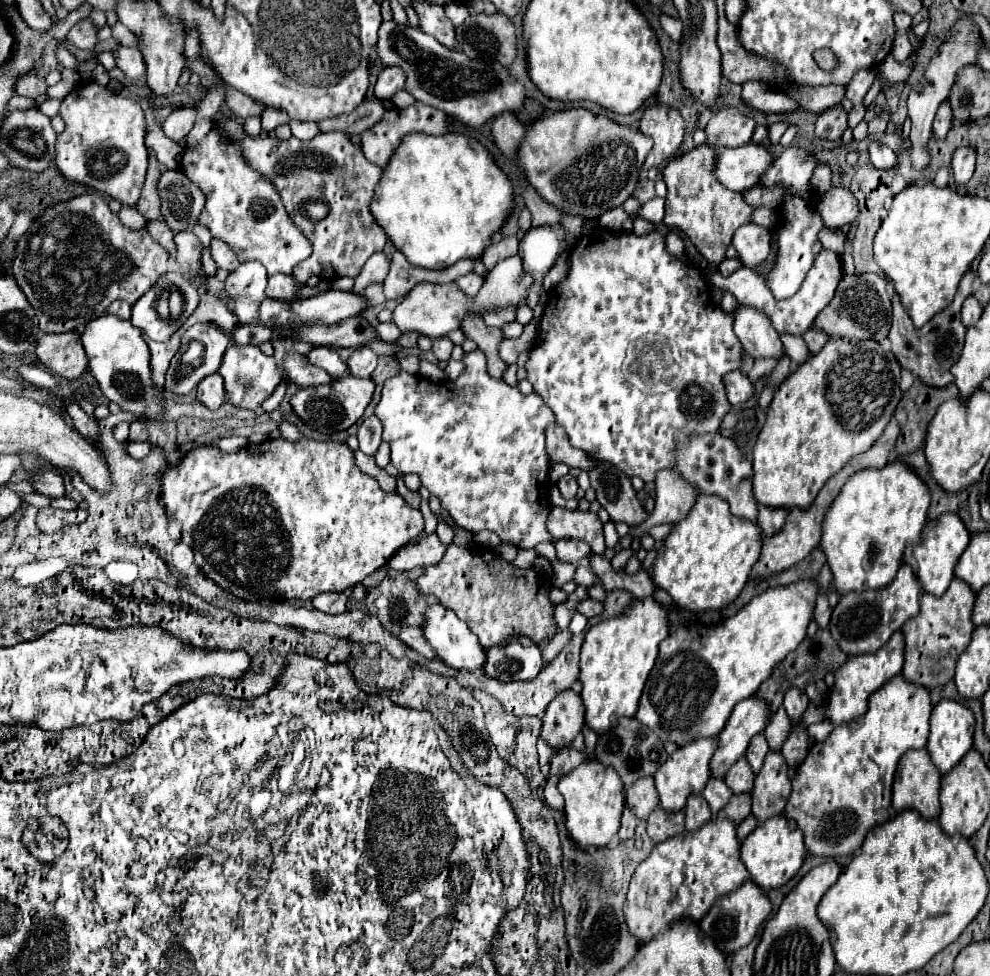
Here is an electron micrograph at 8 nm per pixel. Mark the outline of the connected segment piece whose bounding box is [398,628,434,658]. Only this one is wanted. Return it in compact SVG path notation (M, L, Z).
M406 628L398 632L398 640L404 642L408 648L416 650L418 654L426 656L426 658L434 658L434 652L430 650L430 646L426 646L426 642L422 642L422 630L418 628Z

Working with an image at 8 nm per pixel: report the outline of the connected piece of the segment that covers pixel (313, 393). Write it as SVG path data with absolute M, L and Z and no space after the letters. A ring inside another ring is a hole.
M348 374L348 376L342 376L338 382L298 390L290 402L292 402L294 412L304 420L306 426L324 434L336 434L336 432L348 430L352 424L356 424L362 418L366 406L372 400L372 394L374 394L372 380L366 380L366 378L362 380Z

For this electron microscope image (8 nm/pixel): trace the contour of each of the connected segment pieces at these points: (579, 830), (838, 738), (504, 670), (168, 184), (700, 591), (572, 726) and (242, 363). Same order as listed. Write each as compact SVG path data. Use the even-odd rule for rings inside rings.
M586 760L560 778L558 790L566 800L566 828L580 848L606 846L616 836L624 810L624 786L610 766L602 766L598 760Z
M902 674L894 676L886 682L876 694L870 696L870 710L852 720L838 724L834 732L822 742L814 744L800 764L794 780L792 780L792 794L786 804L784 814L796 820L798 828L804 834L804 846L810 854L820 858L832 858L842 854L854 854L860 850L866 832L882 824L890 818L890 798L892 798L892 778L898 766L900 756L910 748L924 748L930 734L930 714L932 714L932 700L928 688L912 684L910 680L902 678Z
M518 636L514 642L486 650L484 674L500 682L534 680L542 666L544 660L538 644L526 636Z
M166 170L158 182L162 216L168 228L178 234L190 230L204 208L204 194L180 170Z
M698 496L696 504L682 522L672 526L672 532L658 550L652 566L652 580L666 590L672 600L690 610L718 610L728 606L744 588L752 566L758 562L762 532L754 522L734 516L728 502L720 496Z
M574 690L560 692L546 708L546 716L542 720L542 738L552 748L570 746L576 734L584 726L584 704L580 694Z
M228 346L222 366L220 366L220 376L224 378L224 388L226 388L226 398L232 406L244 408L244 410L256 410L262 406L262 402L276 390L276 386L284 380L282 368L276 364L272 356L264 356L258 346Z

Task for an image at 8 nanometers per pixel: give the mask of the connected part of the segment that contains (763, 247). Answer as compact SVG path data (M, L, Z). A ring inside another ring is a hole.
M750 224L736 230L732 244L742 258L742 264L748 268L756 268L770 254L770 240L772 240L772 232L768 228Z

